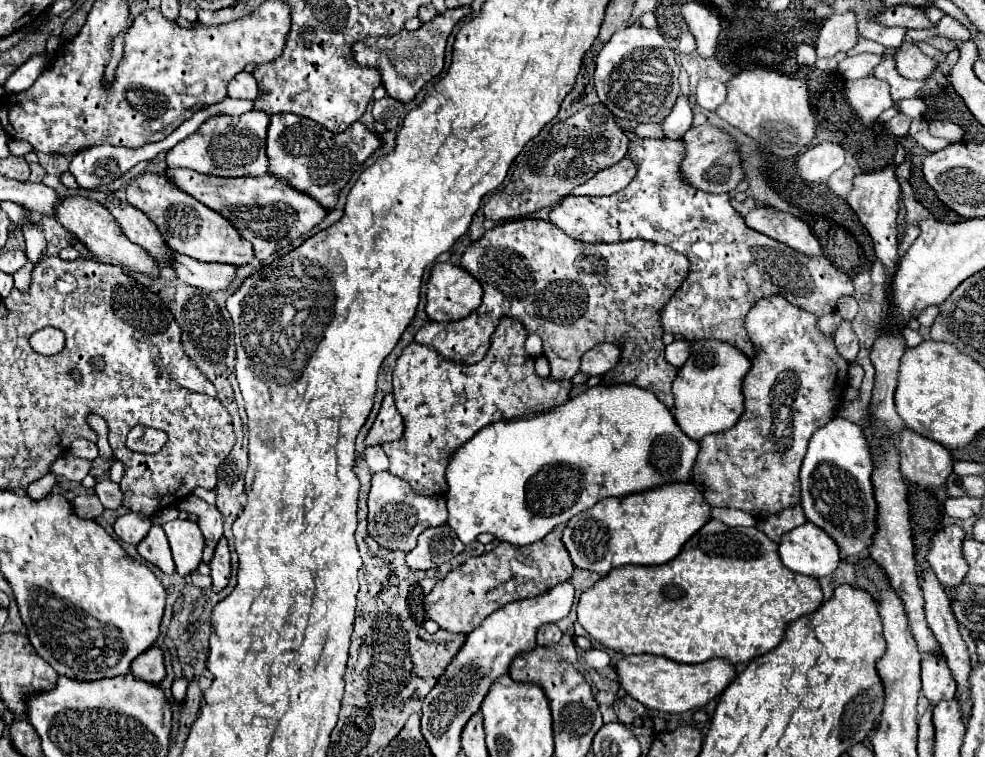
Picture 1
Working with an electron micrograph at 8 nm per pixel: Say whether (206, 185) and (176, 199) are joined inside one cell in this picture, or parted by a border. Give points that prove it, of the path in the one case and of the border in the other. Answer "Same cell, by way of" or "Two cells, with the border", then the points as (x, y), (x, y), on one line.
Two cells, with the border (165, 174), (177, 189), (189, 194), (204, 206), (214, 210), (214, 212), (221, 214), (238, 230)

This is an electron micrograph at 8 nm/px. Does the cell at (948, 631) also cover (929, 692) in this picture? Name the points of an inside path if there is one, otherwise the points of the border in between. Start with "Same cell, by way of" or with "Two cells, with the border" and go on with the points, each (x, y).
Two cells, with the border (943, 657), (945, 657), (947, 665), (949, 666), (949, 669), (952, 671), (952, 676), (954, 677), (954, 680), (957, 684), (956, 698)

